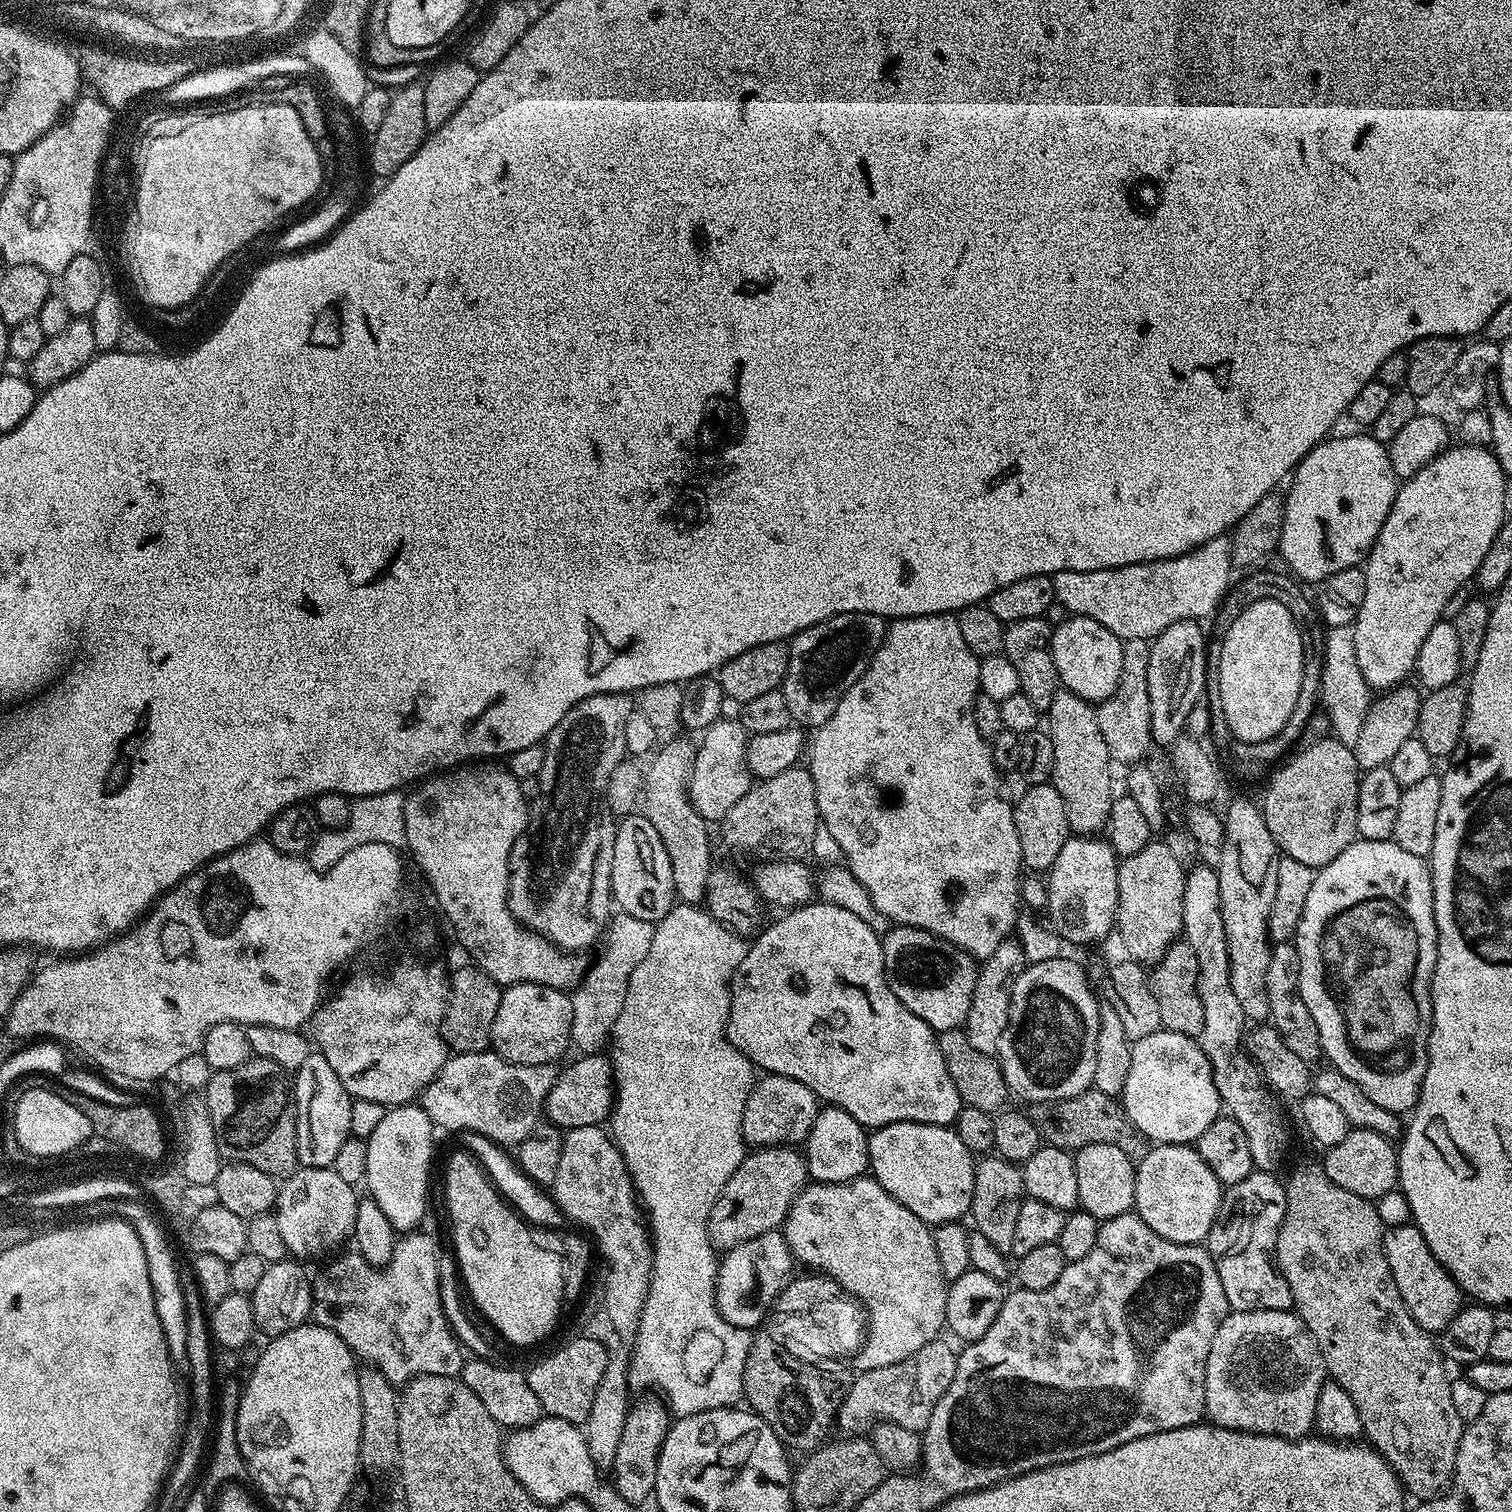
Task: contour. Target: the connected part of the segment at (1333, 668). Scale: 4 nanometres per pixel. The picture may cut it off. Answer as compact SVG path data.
M1353 625L1334 627L1327 631L1324 641L1323 674L1320 679L1318 697L1321 709L1324 708L1332 726L1333 732L1331 733L1335 739L1350 749L1354 749L1358 743L1358 735L1360 735L1365 714L1368 712L1368 705L1372 701L1368 683L1358 664L1355 643Z

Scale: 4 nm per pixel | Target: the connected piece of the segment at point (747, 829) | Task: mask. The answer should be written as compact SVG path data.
M797 766L774 774L774 778L756 780L738 802L725 814L724 840L732 848L757 856L757 861L798 860L807 857L808 847L816 840L821 827L814 778L807 767Z

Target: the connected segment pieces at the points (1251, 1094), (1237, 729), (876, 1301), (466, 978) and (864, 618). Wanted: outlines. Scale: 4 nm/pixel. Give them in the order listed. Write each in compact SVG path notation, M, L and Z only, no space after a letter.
M1200 864L1197 868L1189 867L1184 878L1184 897L1182 898L1182 933L1183 943L1194 950L1198 958L1198 998L1202 1002L1204 1025L1198 1037L1200 1048L1212 1067L1214 1086L1218 1086L1220 1103L1226 1109L1227 1115L1236 1119L1246 1134L1246 1142L1250 1142L1250 1158L1253 1169L1275 1173L1276 1167L1284 1160L1284 1151L1288 1148L1288 1128L1284 1125L1284 1116L1280 1113L1281 1101L1277 1099L1271 1088L1264 1082L1259 1068L1244 1047L1246 1044L1246 1017L1242 1005L1238 1002L1234 990L1230 986L1230 954L1226 942L1226 926L1222 922L1222 906L1218 890L1218 874L1215 867Z
M1274 598L1256 600L1246 605L1242 614L1230 621L1230 630L1226 630L1226 638L1220 641L1220 665L1215 687L1222 694L1227 731L1233 732L1236 740L1257 744L1277 736L1282 726L1286 726L1290 714L1294 714L1294 702L1298 702L1304 677L1304 643L1296 616Z
M865 1174L856 1180L837 1184L809 1183L796 1195L796 1201L790 1206L788 1216L782 1225L782 1231L793 1257L799 1263L801 1260L802 1263L812 1267L809 1269L819 1270L831 1280L838 1281L847 1292L860 1301L866 1313L866 1339L854 1357L854 1363L857 1364L860 1372L878 1370L878 1366L894 1366L894 1362L902 1362L902 1358L910 1358L910 1354L914 1354L914 1350L922 1350L922 1346L926 1346L941 1335L942 1329L945 1327L949 1281L945 1280L942 1274L942 1265L938 1262L938 1250L934 1250L932 1228L920 1221L910 1210L906 1210L906 1206L902 1206L902 1202L898 1202L890 1194L886 1194L886 1190L882 1190L880 1183L871 1175Z
M465 963L465 968L460 968L456 973L451 973L450 983L448 986L448 1005L446 1006L446 1014L442 1022L442 1030L440 1033L444 1036L444 1042L448 1045L453 1053L458 1052L486 1052L489 1051L492 1043L492 1031L494 1030L494 1017L498 1014L498 1002L502 991L501 985L494 982L494 978L490 978L490 974L486 974L475 964Z
M847 612L818 622L792 637L788 649L788 673L782 691L793 721L801 729L823 729L833 719L831 716L839 713L846 690L850 690L870 666L873 654L882 646L885 631L885 617Z

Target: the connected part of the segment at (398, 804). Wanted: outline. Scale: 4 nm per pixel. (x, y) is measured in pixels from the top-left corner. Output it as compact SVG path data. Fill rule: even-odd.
M403 791L387 792L386 794L370 794L352 800L350 822L344 828L321 831L315 842L310 846L306 859L311 868L327 874L331 868L350 850L358 846L366 846L370 842L382 842L397 850L406 845L406 799Z

